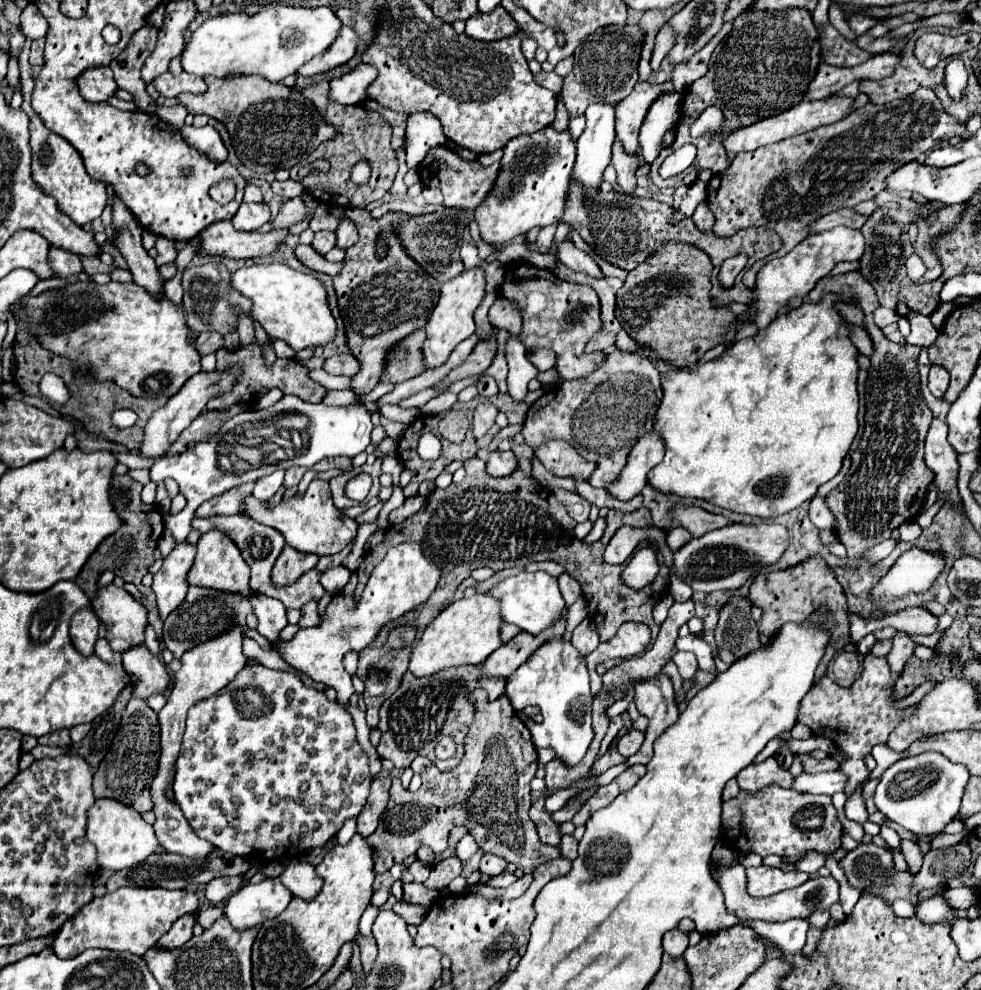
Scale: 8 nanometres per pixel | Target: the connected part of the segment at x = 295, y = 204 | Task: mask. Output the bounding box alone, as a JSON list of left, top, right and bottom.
[271,198,305,230]

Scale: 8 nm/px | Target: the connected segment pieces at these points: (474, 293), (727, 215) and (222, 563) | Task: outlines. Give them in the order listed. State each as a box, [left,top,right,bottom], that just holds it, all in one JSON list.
[[423,266,487,368],[707,88,965,256],[189,530,251,594]]

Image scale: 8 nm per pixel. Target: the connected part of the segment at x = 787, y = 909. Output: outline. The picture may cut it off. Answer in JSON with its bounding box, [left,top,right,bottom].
[711,866,839,922]

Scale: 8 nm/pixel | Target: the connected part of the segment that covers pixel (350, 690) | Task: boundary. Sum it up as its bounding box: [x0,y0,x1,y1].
[279,542,441,708]

